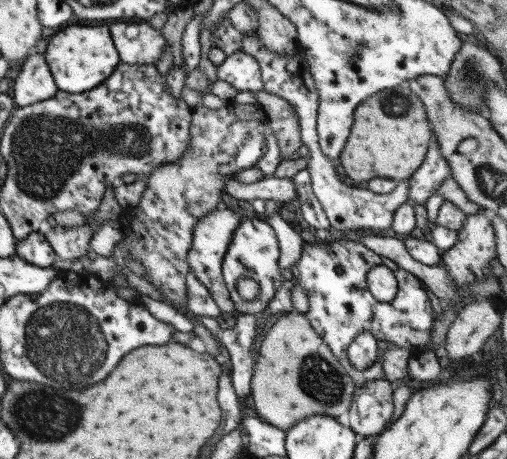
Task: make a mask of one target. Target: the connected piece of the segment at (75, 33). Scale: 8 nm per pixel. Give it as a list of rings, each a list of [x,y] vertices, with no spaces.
[[[68,26],[59,30],[48,40],[43,55],[57,90],[68,93],[79,93],[96,87],[121,62],[106,26]]]

